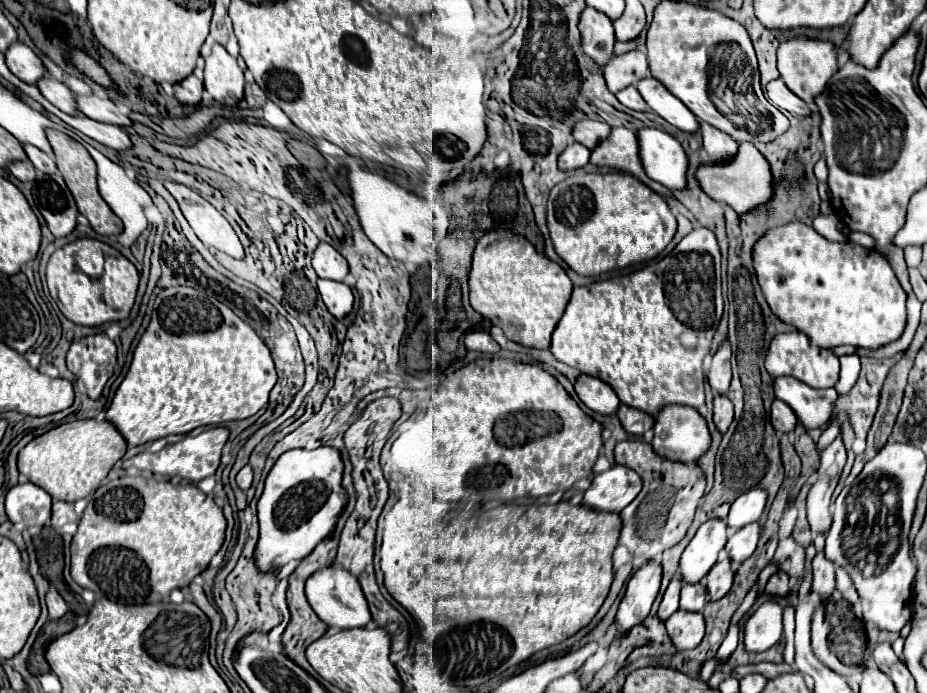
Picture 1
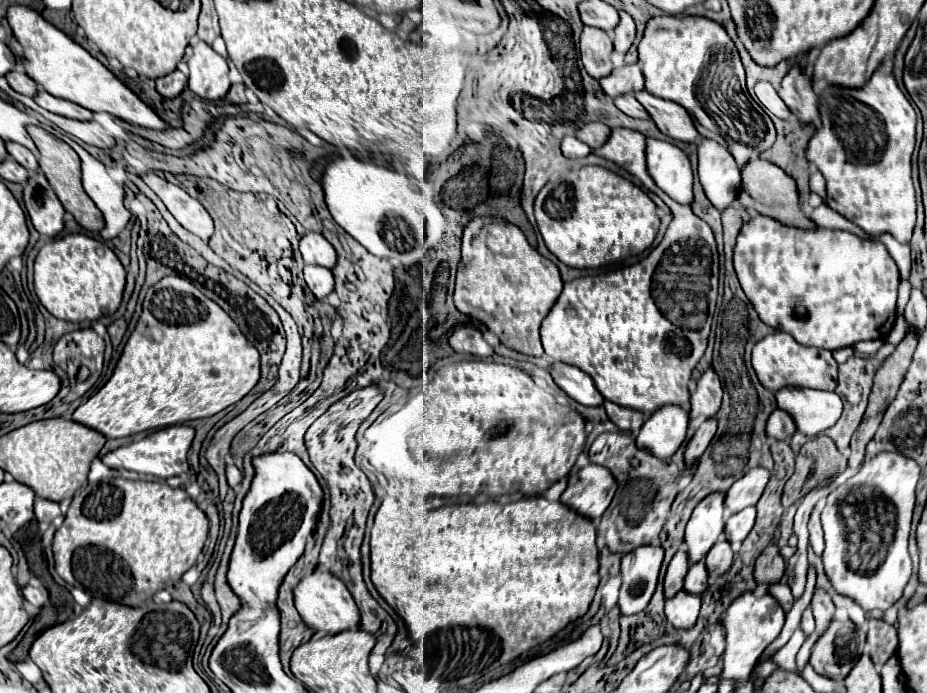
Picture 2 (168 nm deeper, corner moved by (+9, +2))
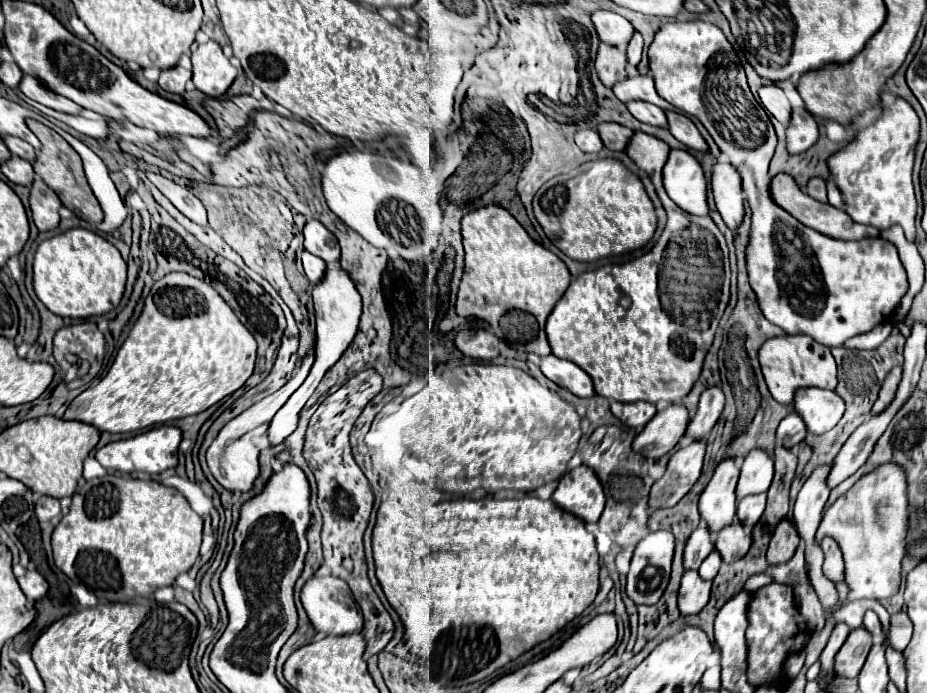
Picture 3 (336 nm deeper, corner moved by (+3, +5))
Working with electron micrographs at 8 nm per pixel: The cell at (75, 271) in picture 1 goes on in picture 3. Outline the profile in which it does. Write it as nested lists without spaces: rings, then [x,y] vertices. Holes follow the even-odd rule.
[[[69,229],[45,239],[33,261],[33,287],[43,305],[61,317],[87,319],[113,311],[125,291],[127,263],[115,245],[89,229]]]

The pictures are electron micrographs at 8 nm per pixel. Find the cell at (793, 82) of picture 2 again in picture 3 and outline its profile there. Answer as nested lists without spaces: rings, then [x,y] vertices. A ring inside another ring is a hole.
[[[795,107],[791,113],[791,123],[787,127],[787,149],[789,153],[803,153],[819,137],[819,127],[815,117],[805,111],[805,107]]]

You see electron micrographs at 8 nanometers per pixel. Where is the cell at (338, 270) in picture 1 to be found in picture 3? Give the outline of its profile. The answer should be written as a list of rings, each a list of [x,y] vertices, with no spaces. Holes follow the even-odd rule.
[[[311,219],[305,225],[305,249],[317,257],[321,257],[325,263],[337,263],[339,261],[339,243],[335,235],[325,229],[319,221]]]

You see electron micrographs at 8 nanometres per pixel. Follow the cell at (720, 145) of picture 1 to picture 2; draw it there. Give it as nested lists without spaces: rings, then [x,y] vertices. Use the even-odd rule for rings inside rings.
[[[703,140],[699,146],[699,180],[709,202],[723,212],[739,194],[741,170],[725,146]]]

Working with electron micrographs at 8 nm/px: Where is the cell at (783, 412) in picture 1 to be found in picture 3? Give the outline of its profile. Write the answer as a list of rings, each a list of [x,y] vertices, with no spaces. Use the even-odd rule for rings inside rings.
[[[791,411],[791,413],[779,423],[779,427],[777,427],[777,439],[783,441],[783,445],[785,445],[787,449],[791,449],[793,445],[801,443],[801,441],[805,439],[805,435],[807,435],[805,423],[803,423],[803,419],[801,419],[795,411]]]

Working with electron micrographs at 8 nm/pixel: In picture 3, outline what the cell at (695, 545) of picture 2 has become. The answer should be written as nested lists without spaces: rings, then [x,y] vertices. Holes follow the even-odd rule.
[[[725,459],[717,465],[713,479],[705,487],[699,499],[699,515],[705,519],[709,533],[719,533],[723,527],[733,523],[737,499],[735,485],[739,479],[739,469],[733,459]]]

